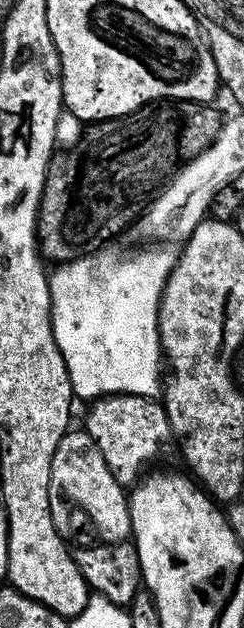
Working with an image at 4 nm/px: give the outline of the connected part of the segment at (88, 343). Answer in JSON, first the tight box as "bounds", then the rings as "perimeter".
{"bounds":[50,245,177,401],"perimeter":[[[149,245],[144,251],[139,251],[136,255],[131,255],[128,259],[119,259],[116,263],[111,263],[108,267],[91,267],[90,258],[84,257],[77,259],[73,263],[65,263],[56,266],[50,272],[51,281],[51,330],[55,337],[55,344],[61,349],[65,357],[67,372],[71,378],[71,390],[74,398],[87,399],[94,401],[100,397],[108,395],[137,395],[140,397],[155,397],[161,391],[161,372],[164,370],[165,363],[161,358],[161,348],[159,346],[159,298],[163,295],[163,287],[167,283],[169,273],[175,267],[177,258],[176,252],[170,251],[167,245]]]}

